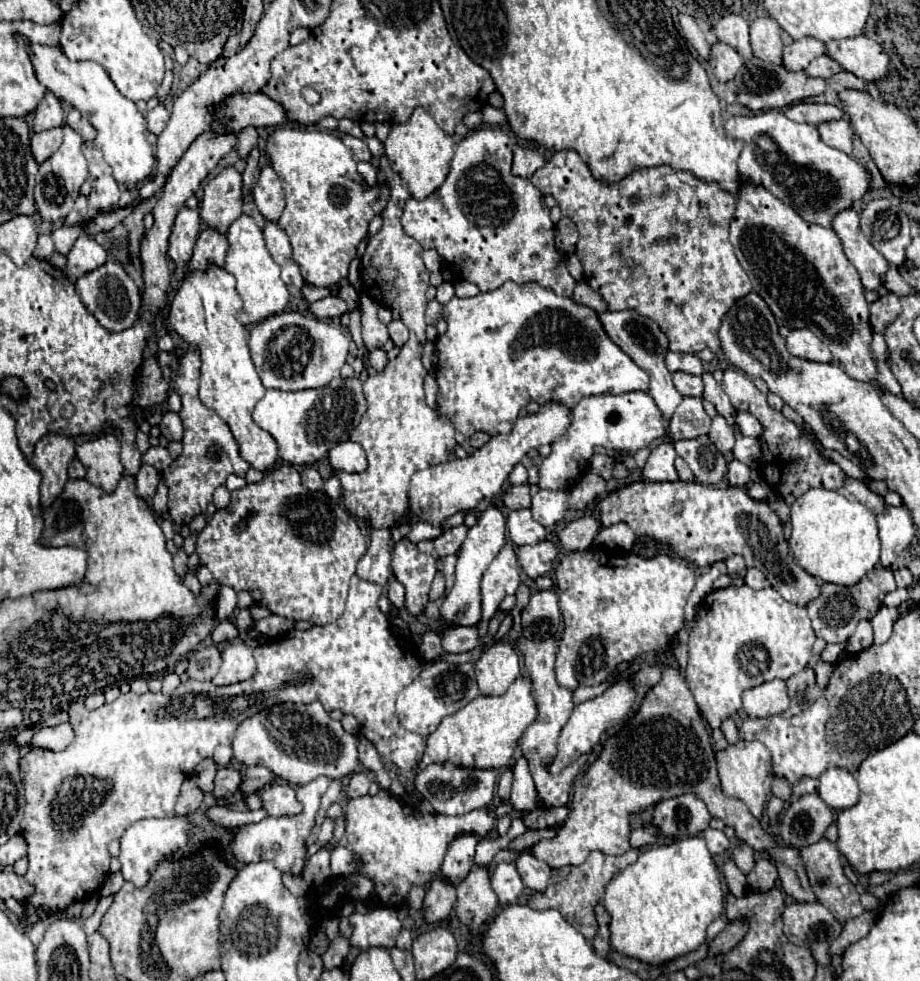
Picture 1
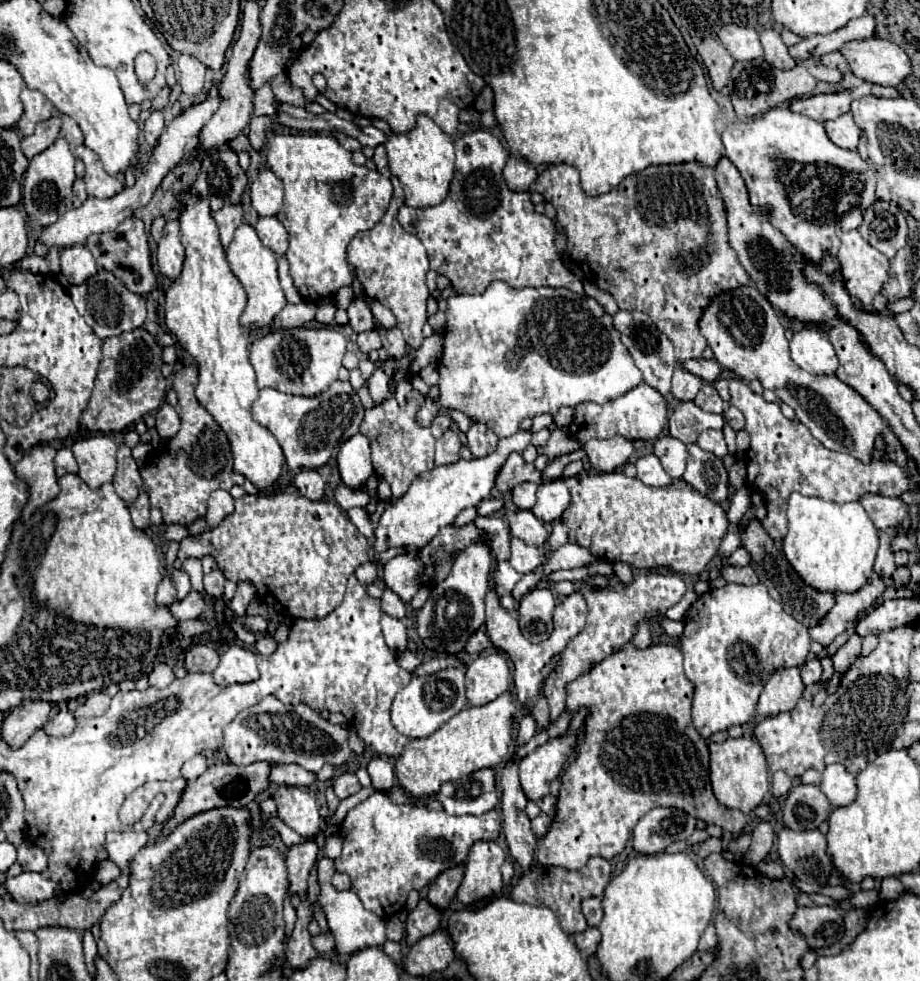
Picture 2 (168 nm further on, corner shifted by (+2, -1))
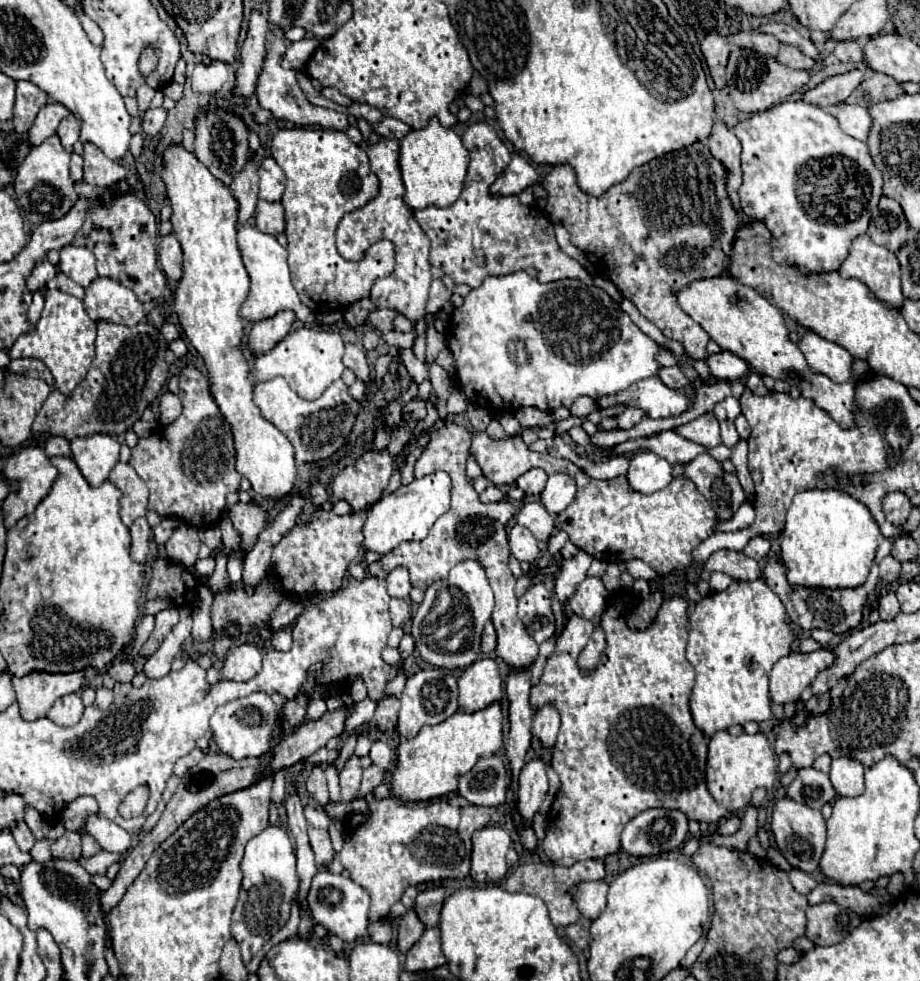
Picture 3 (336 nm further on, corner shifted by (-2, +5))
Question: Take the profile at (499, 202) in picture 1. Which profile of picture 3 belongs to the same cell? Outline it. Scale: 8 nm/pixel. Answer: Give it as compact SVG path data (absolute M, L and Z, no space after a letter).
M473 123L465 129L463 143L471 153L471 163L459 199L445 209L425 207L421 211L413 211L417 223L431 239L431 265L443 269L455 285L465 283L469 287L479 287L489 275L507 275L517 271L525 271L541 283L569 277L591 285L593 279L587 269L561 251L555 241L553 225L541 213L533 207L521 205L515 195L493 197L489 193L489 185L511 161L511 153L499 135L485 123Z

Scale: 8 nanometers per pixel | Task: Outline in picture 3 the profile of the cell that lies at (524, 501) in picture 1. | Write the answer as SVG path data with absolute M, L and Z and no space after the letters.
M539 467L529 469L517 479L517 487L521 487L527 495L539 495L545 489L545 483L547 483L547 473Z

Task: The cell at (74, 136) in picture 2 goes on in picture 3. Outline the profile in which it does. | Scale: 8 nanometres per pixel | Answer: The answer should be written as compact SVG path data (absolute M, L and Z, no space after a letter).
M69 115L69 117L65 117L65 119L59 123L57 135L59 135L61 145L63 145L65 151L69 151L69 153L73 151L73 145L75 145L75 141L79 139L79 129L81 129L81 125L79 125L79 119L77 119L75 115Z

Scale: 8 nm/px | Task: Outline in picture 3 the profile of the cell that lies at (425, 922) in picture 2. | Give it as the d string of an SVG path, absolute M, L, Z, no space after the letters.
M409 909L399 921L397 921L397 947L401 953L407 953L413 943L421 937L425 931L425 925L421 925L415 909Z

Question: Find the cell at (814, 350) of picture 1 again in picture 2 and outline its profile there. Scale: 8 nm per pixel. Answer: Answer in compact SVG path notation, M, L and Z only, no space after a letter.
M805 327L789 341L791 359L809 373L833 373L837 369L837 355L833 345L813 327Z

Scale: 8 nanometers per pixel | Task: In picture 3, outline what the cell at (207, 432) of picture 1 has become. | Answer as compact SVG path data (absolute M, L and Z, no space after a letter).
M185 367L179 375L179 389L183 413L163 429L165 445L159 445L157 435L141 437L131 449L129 465L149 487L147 509L163 519L171 517L197 529L209 529L221 521L227 493L239 491L241 475L235 469L233 435L211 395L209 379L201 371Z

